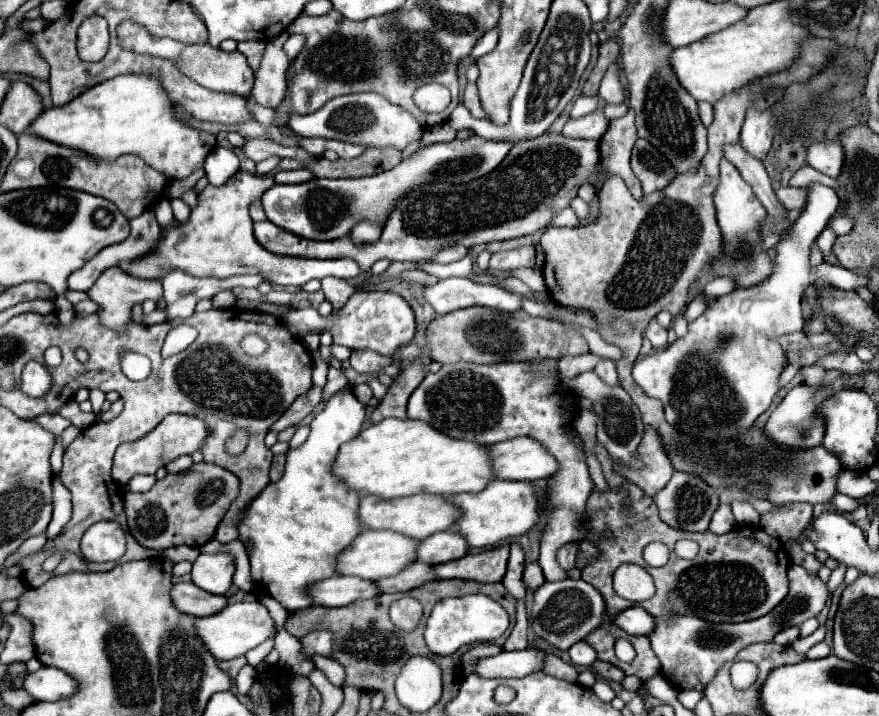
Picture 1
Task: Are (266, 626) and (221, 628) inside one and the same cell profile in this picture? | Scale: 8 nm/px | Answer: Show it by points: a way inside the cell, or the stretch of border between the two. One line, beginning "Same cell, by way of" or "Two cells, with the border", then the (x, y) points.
Same cell, by way of (251, 628)

